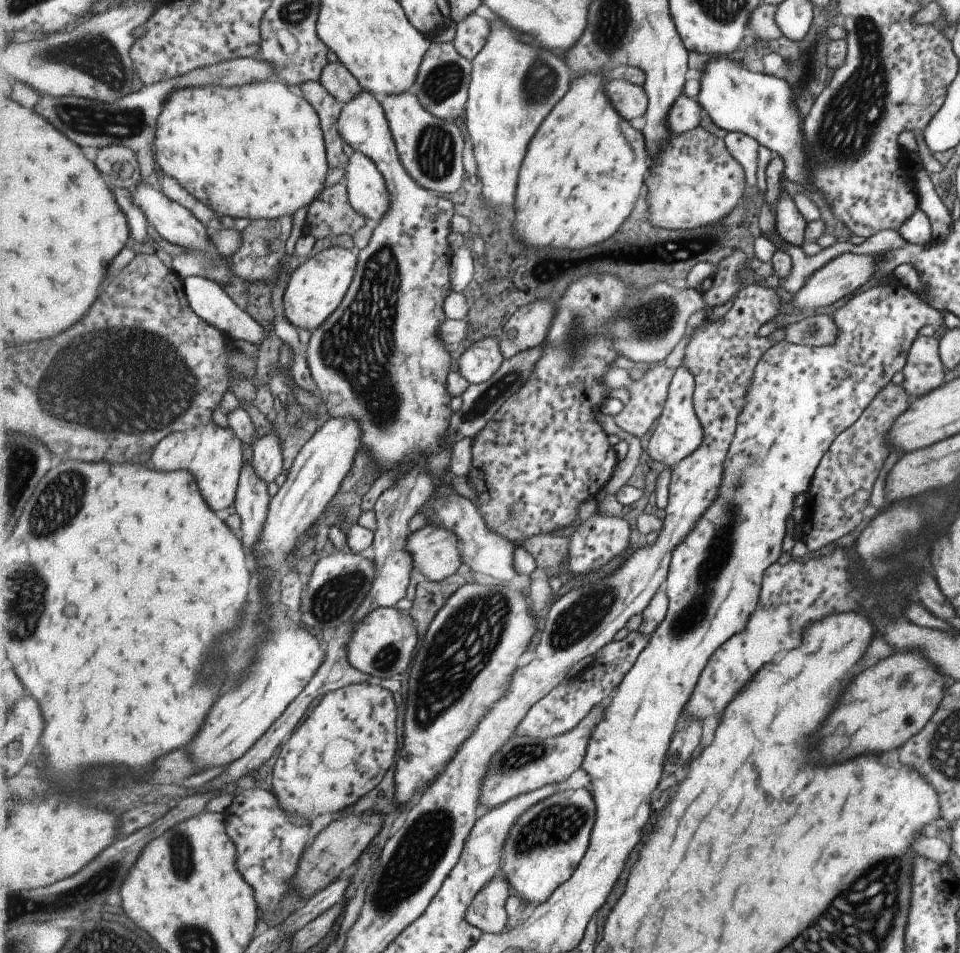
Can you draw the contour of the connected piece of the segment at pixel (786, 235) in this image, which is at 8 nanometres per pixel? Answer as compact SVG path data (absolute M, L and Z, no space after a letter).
M781 184L781 188L784 192L783 198L779 200L779 203L776 206L776 210L774 213L774 227L776 230L776 234L787 244L791 244L791 246L801 246L806 243L806 237L803 232L803 228L805 225L805 221L803 217L799 213L799 209L802 207L798 204L797 201L793 201L789 198L786 191L783 189Z

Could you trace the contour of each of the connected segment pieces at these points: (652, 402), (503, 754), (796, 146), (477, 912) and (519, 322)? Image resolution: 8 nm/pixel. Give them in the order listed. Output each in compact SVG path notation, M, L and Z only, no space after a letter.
M659 363L647 368L645 374L637 380L631 378L628 369L613 368L605 377L604 383L609 388L627 388L630 391L630 400L626 406L613 419L615 424L622 430L641 438L651 430L651 426L658 422L658 418L663 415L664 404L668 398L670 386L676 373L676 369L667 368L665 363Z
M608 703L595 706L571 732L558 737L538 739L513 735L491 759L480 801L483 810L486 807L495 808L512 798L543 788L545 785L563 782L575 770L582 768L593 731L606 717L607 706Z
M744 54L731 57L713 57L702 71L701 92L696 98L712 122L727 132L752 136L758 144L780 156L784 162L783 175L791 182L806 186L810 169L801 150L801 126L796 107L792 103L792 88L774 76L751 72L745 67Z
M503 874L493 877L492 882L485 886L469 905L466 918L485 933L503 932L507 923L509 924L505 906L512 892L513 888Z
M532 302L522 305L511 315L499 337L505 359L509 360L517 353L543 344L553 322L556 306L549 302Z

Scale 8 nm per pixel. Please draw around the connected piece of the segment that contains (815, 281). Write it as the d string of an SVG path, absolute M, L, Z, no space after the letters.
M844 253L829 261L821 268L813 272L805 285L792 295L794 307L817 308L817 306L829 306L843 296L849 296L851 292L861 288L871 276L875 276L878 254L869 255Z

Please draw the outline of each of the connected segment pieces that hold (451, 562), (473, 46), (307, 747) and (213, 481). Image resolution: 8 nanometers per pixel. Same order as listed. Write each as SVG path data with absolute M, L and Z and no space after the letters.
M425 525L421 530L410 534L407 539L406 550L413 557L414 568L432 581L442 581L459 573L458 568L463 563L460 536L431 525Z
M479 12L473 13L457 23L452 43L465 58L472 61L484 49L490 32L488 19L479 16Z
M375 681L365 685L349 685L324 695L312 713L293 736L281 747L273 769L273 790L281 808L301 819L349 810L365 794L375 790L397 758L397 714L399 708L393 693L382 689Z
M211 421L205 426L169 434L163 442L159 442L157 450L151 456L151 462L153 466L157 466L157 470L191 471L196 476L209 506L215 510L223 510L235 505L240 474L244 467L244 447L244 442L237 436L233 427L224 428Z

